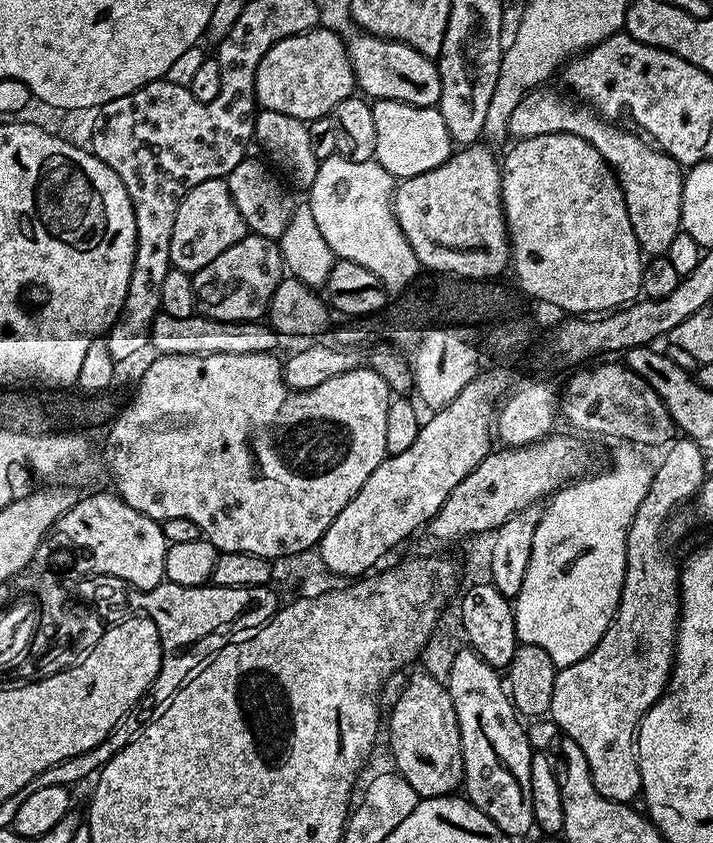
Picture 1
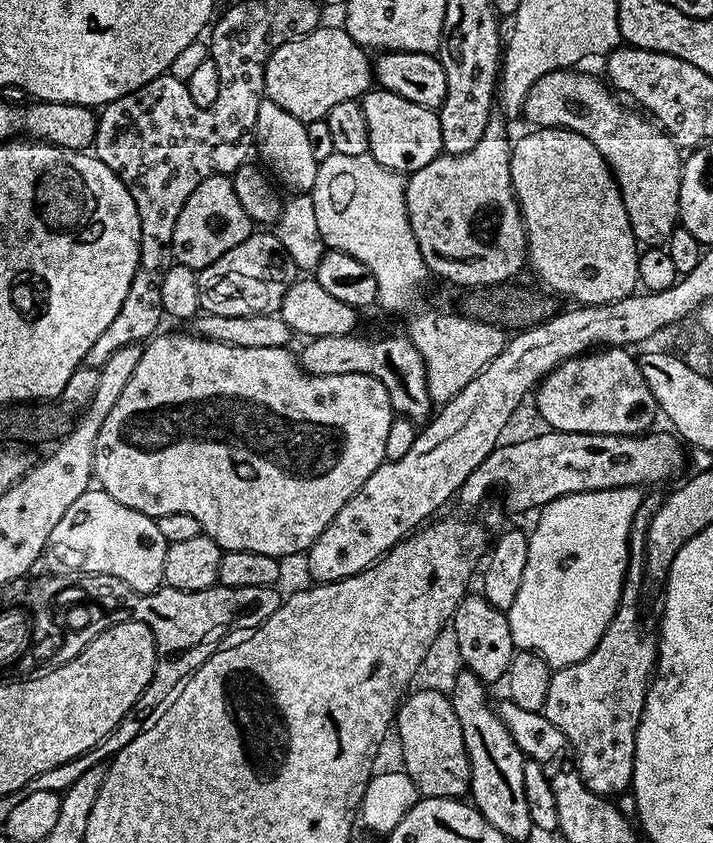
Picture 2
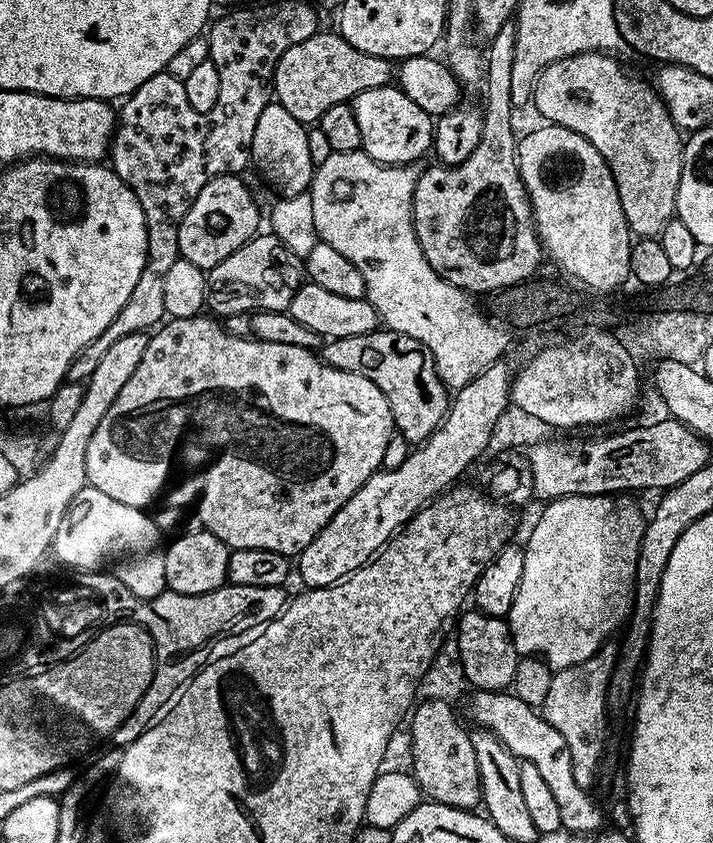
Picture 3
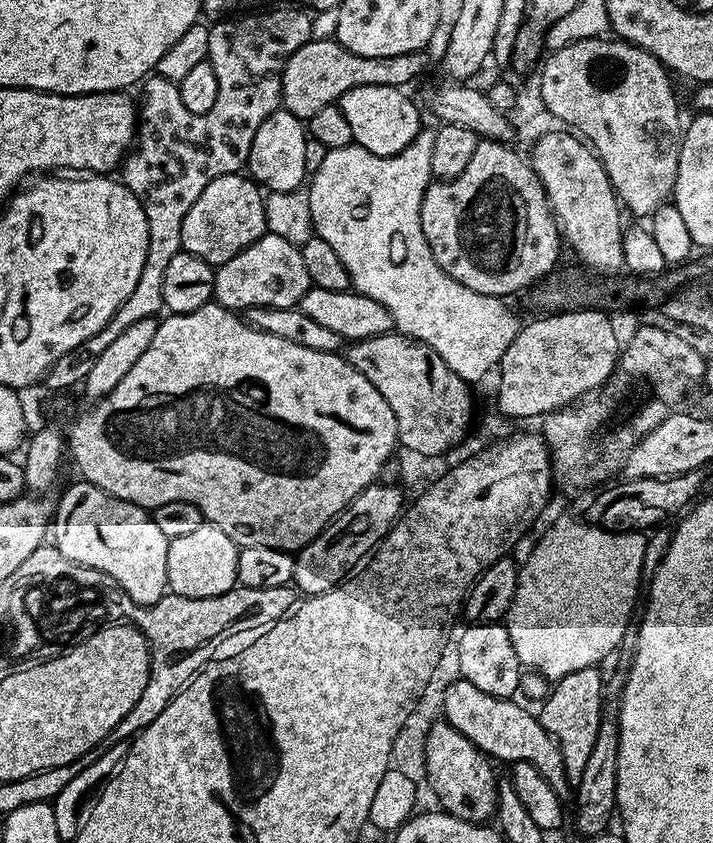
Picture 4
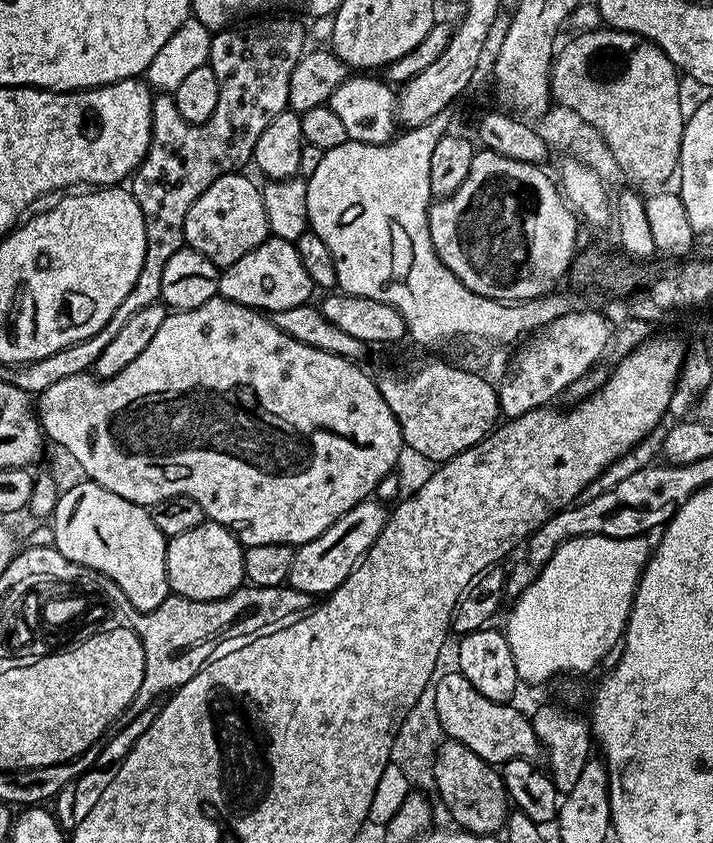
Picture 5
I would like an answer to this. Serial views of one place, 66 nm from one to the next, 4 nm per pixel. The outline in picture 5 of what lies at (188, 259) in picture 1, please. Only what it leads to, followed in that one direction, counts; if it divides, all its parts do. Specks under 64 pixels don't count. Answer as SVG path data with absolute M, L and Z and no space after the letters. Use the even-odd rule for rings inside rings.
M244 175L218 178L218 182L211 184L200 195L198 202L190 206L190 214L186 214L185 245L210 258L210 262L214 262L221 270L238 262L242 254L250 254L250 250L257 248L270 235L261 185L256 185Z

